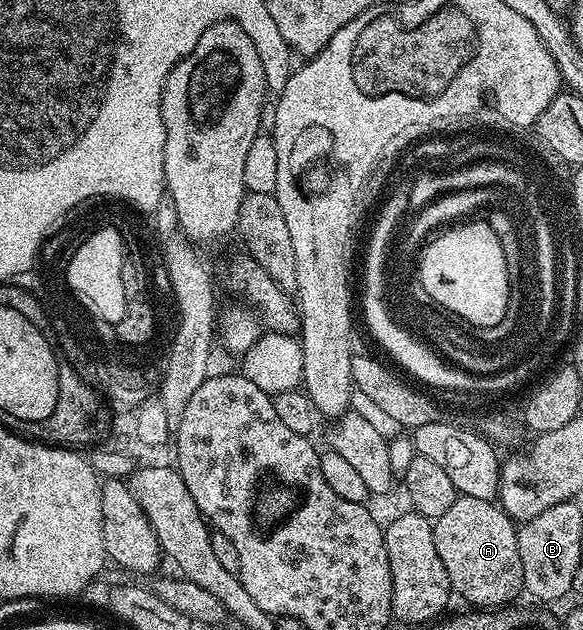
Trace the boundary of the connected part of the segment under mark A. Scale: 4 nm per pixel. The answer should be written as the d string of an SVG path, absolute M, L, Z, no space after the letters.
M464 494L457 496L445 515L433 522L434 545L446 569L452 590L458 597L460 595L466 602L472 604L469 606L478 609L496 609L511 604L513 602L511 600L523 592L522 557L518 552L516 530L515 522L505 515L499 504Z

